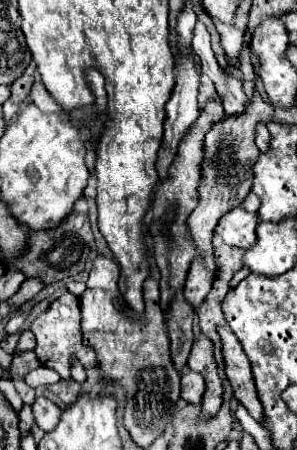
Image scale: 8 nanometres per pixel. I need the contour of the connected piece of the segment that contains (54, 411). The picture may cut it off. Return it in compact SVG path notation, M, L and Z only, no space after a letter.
M41 396L41 398L35 398L35 402L33 402L33 414L35 414L35 422L39 424L39 428L49 432L57 426L61 408L55 402L51 402L49 398Z

